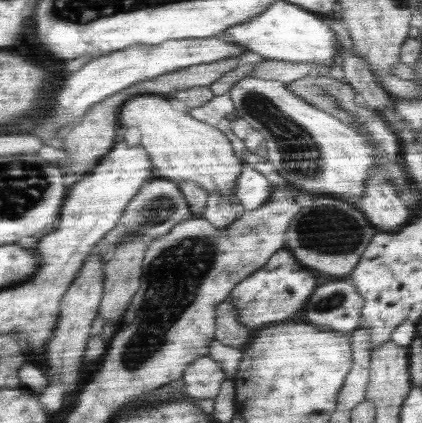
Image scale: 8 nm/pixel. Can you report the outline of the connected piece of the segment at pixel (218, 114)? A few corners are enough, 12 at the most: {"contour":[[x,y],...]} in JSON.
{"contour":[[229,93],[214,96],[188,112],[228,135],[235,155],[246,146],[232,131],[227,114],[234,113]]}

